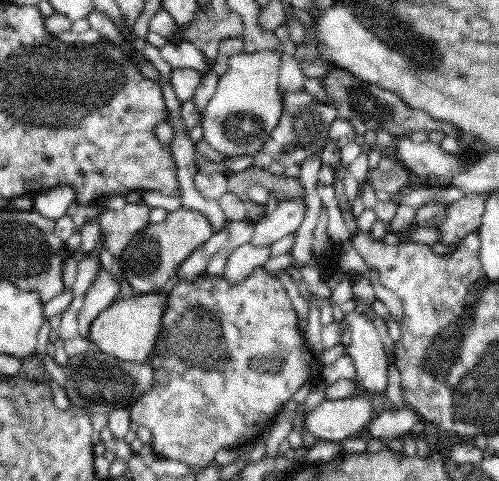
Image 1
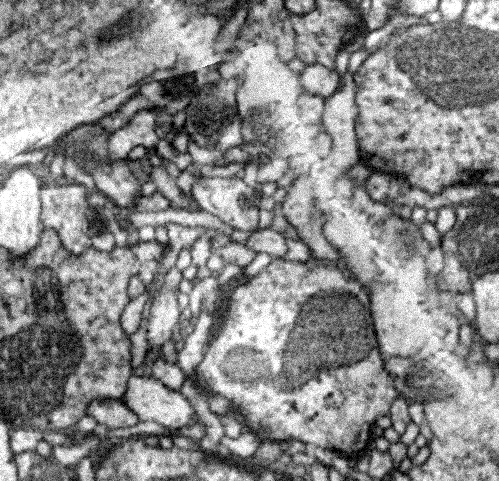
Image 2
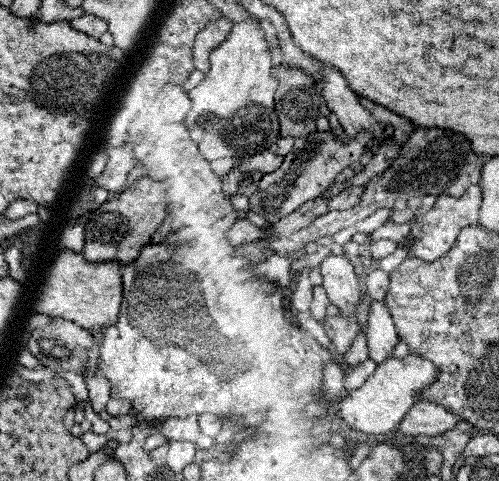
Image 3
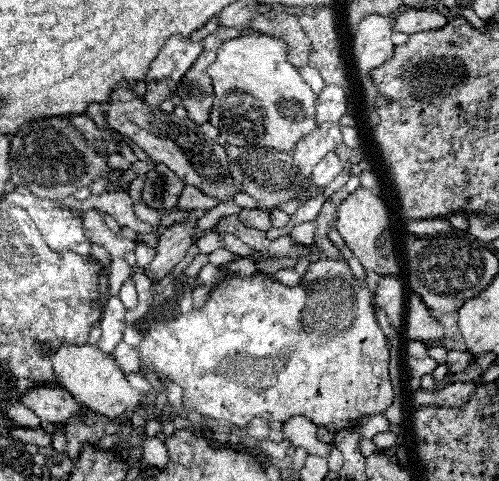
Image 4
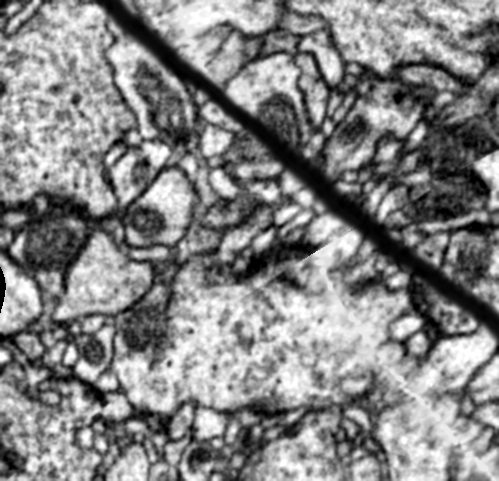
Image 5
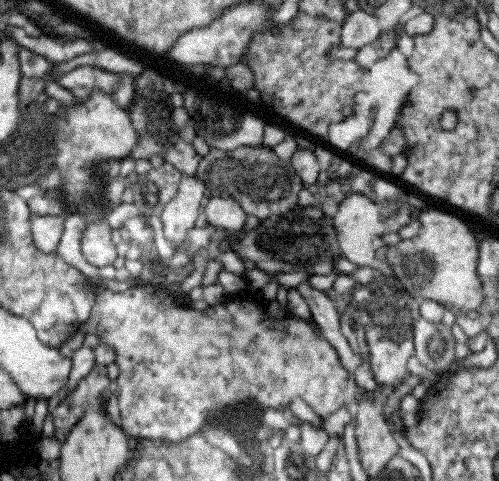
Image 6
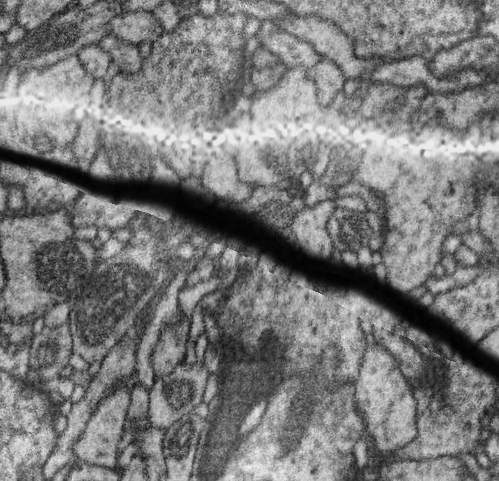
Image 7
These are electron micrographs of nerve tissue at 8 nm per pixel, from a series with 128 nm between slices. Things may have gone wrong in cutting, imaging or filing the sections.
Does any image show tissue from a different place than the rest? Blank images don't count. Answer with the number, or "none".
none

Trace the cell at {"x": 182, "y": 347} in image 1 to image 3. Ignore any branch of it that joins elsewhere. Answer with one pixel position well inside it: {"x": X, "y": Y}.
{"x": 197, "y": 334}

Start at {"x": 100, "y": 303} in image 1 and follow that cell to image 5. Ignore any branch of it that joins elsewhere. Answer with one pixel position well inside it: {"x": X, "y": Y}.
{"x": 138, "y": 168}

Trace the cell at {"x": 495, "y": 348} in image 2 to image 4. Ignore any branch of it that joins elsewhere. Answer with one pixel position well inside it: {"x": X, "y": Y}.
{"x": 458, "y": 361}

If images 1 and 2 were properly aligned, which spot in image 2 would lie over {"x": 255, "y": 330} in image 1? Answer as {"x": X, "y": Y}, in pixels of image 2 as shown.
{"x": 267, "y": 329}

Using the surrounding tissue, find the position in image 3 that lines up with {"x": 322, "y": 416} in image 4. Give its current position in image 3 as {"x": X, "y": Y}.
{"x": 169, "y": 400}

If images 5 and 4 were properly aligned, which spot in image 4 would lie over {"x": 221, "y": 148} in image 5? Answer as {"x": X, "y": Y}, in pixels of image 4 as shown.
{"x": 319, "y": 173}

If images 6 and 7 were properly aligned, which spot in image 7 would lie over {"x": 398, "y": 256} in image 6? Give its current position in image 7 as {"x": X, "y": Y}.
{"x": 93, "y": 259}

